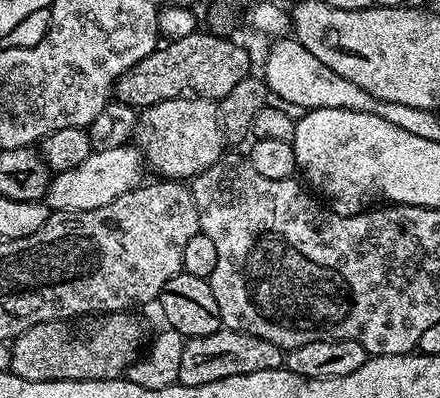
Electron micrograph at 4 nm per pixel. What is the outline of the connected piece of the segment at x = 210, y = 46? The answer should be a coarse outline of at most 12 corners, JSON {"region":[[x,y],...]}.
{"region":[[225,35],[163,43],[118,79],[135,110],[195,96],[222,101],[251,75]]}

